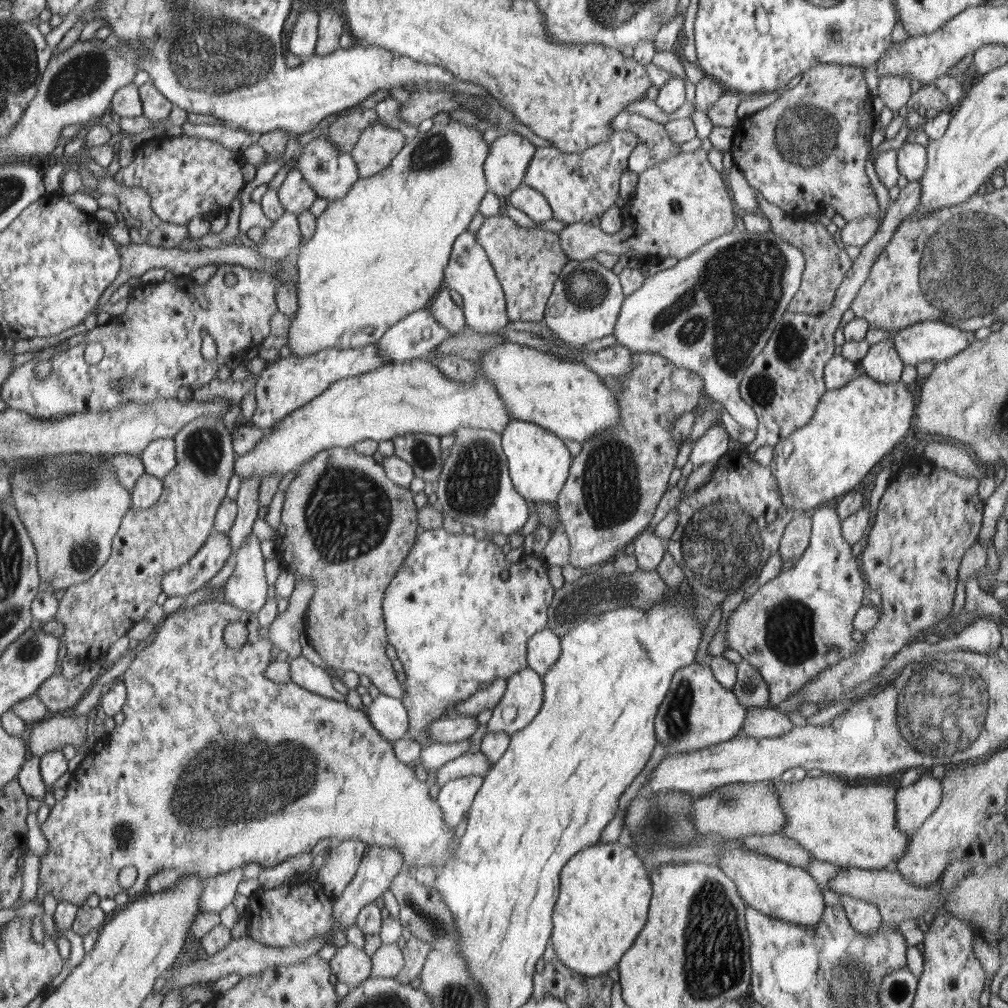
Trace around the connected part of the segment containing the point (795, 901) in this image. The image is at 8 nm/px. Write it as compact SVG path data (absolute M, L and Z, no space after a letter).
M739 842L723 844L723 852L720 853L718 864L736 883L742 898L758 912L774 916L776 919L784 919L792 924L798 923L810 927L814 925L816 928L816 923L820 921L826 904L822 896L823 890L818 887L818 883L814 881L807 869L792 866L772 855L747 850Z

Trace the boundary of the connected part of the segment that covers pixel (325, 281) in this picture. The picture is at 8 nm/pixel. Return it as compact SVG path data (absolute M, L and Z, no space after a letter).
M452 119L447 125L440 125L435 122L428 132L418 132L414 138L406 141L406 146L394 157L388 168L381 170L374 176L365 179L359 178L350 192L346 193L344 197L330 202L318 216L317 228L314 230L313 237L301 242L298 246L300 254L298 254L295 268L298 276L297 287L295 288L297 310L294 313L294 319L291 320L290 329L288 329L288 348L292 352L292 357L304 359L310 357L311 354L320 352L320 350L330 350L332 348L346 350L375 344L391 326L406 318L408 314L424 308L432 300L436 290L442 286L442 278L445 276L445 274L442 274L442 270L447 268L446 264L449 264L448 258L452 257L454 242L466 230L466 226L470 224L476 210L481 208L481 202L484 199L482 196L486 196L486 192L488 192L486 178L484 178L484 162L490 154L491 143L488 144L483 139L482 128L484 127L481 123L477 126L466 126L466 122L458 122Z

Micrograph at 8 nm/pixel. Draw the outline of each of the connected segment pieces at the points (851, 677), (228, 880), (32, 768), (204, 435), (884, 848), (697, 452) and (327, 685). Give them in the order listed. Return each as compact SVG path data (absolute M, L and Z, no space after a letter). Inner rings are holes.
M922 456L901 461L896 476L889 480L881 497L867 546L859 558L861 568L868 578L867 585L870 590L876 590L881 595L881 620L872 630L863 633L864 639L858 642L860 650L854 656L844 658L838 664L824 670L822 674L818 674L812 682L808 682L798 692L786 698L784 703L772 706L768 702L764 707L772 707L773 710L779 710L784 714L786 711L796 711L800 700L817 704L820 699L838 699L846 691L882 672L882 668L894 659L894 655L900 652L900 649L907 648L910 641L924 637L926 632L933 630L951 616L960 561L966 550L976 543L982 530L985 502L979 496L979 483L978 478L956 476L944 468L935 466Z
M245 866L230 870L224 874L218 874L205 880L205 888L202 889L202 897L198 899L198 906L202 912L220 912L226 906L232 904L237 893L237 886L244 877Z
M29 754L16 780L27 797L31 796L38 801L39 811L36 812L36 815L39 825L42 825L46 821L51 807L45 804L47 787L41 776L40 762L41 757Z
M220 416L196 418L177 432L174 442L177 465L163 478L163 491L158 501L149 508L133 509L125 514L120 532L113 542L113 554L109 560L88 581L74 584L66 589L60 600L55 618L65 626L67 654L75 656L81 664L98 662L100 654L104 654L136 622L144 619L148 608L156 603L162 592L164 575L186 565L213 532L214 514L224 501L228 480L236 468L232 454L232 438L224 426L224 418Z
M780 778L773 782L778 801L786 814L782 836L796 840L810 855L820 862L830 862L840 867L882 870L893 867L907 852L911 836L896 827L896 788L892 786L846 786L840 780L810 778L794 783L784 783Z
M723 423L714 424L697 441L690 450L690 462L694 467L717 460L728 451L730 436Z
M303 656L289 658L288 663L291 681L296 682L298 686L305 687L306 690L326 698L338 698L338 700L342 698L342 694L338 694L332 688L330 676L324 672L323 668L318 668Z

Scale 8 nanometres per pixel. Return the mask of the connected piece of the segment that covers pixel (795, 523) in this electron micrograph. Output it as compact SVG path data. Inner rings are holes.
M813 513L797 515L786 525L784 536L781 537L779 546L782 562L800 560L800 556L808 548L814 515Z

